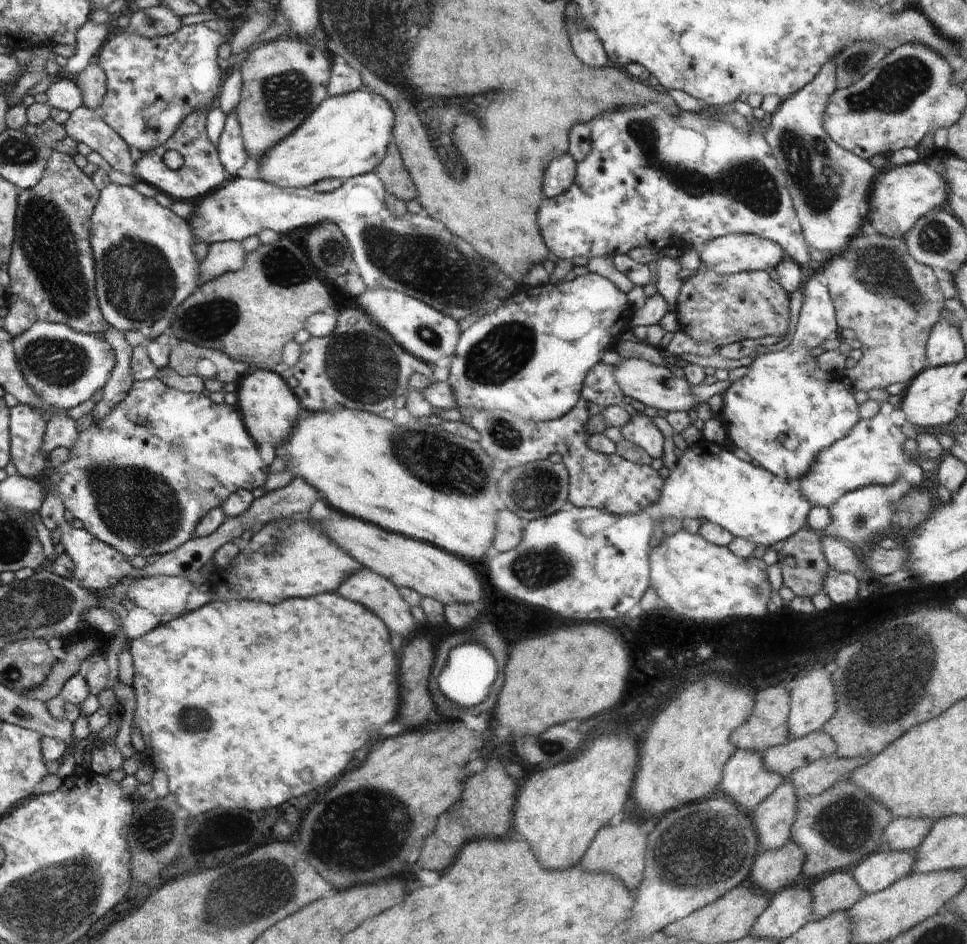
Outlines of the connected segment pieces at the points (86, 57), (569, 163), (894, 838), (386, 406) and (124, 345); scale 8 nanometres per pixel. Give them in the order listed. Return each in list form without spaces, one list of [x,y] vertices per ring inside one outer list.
[[[94,21],[84,24],[76,33],[75,53],[68,59],[64,70],[65,78],[73,81],[100,52],[109,36],[104,33],[102,24]]]
[[[570,151],[556,157],[545,170],[543,178],[543,196],[554,198],[562,194],[572,184],[577,162]]]
[[[896,818],[886,830],[887,850],[916,850],[929,835],[932,824],[930,818]]]
[[[340,304],[335,309],[337,312],[337,325],[332,334],[325,337],[312,337],[301,346],[301,354],[298,362],[292,367],[293,380],[298,380],[298,386],[294,387],[299,401],[303,403],[306,411],[332,410],[338,407],[368,411],[380,415],[385,419],[392,419],[396,411],[396,401],[404,394],[404,386],[409,382],[409,376],[420,373],[433,380],[434,367],[404,350],[392,338],[388,331],[382,330],[379,324],[371,318],[362,308],[346,308],[346,304]]]
[[[54,149],[48,157],[48,164],[41,181],[20,194],[20,218],[15,218],[16,246],[11,248],[12,262],[8,261],[10,285],[5,298],[9,303],[20,304],[26,301],[37,312],[37,320],[47,323],[64,323],[79,333],[101,333],[111,343],[121,363],[115,366],[104,395],[95,404],[93,420],[99,421],[119,406],[133,385],[130,370],[133,348],[125,339],[123,331],[116,330],[104,317],[96,288],[95,266],[97,264],[93,250],[91,218],[98,206],[99,190],[92,180],[74,163],[73,156]]]

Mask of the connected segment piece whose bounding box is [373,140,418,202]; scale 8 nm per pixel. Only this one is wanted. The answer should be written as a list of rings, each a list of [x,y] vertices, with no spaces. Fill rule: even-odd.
[[[394,140],[391,141],[387,150],[387,156],[380,161],[373,172],[383,181],[386,193],[392,193],[396,198],[405,202],[417,198],[415,184],[405,169],[401,152]]]

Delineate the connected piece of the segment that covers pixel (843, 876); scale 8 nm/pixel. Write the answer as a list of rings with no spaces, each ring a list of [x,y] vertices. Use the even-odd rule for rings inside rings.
[[[852,868],[834,871],[810,887],[817,918],[834,911],[848,911],[856,901],[866,895],[851,872]]]

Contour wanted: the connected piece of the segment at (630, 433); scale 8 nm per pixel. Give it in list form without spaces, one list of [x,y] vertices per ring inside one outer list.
[[[643,412],[630,415],[621,431],[625,441],[644,449],[653,459],[662,458],[664,437],[648,415]]]

